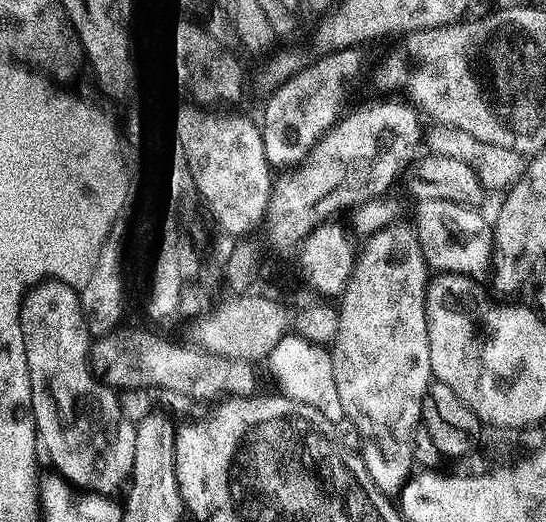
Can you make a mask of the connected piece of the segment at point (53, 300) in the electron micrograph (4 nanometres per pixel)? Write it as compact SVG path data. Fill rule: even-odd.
M43 281L26 292L25 299L22 300L22 308L20 309L20 333L24 337L24 353L28 361L28 377L30 378L30 388L32 389L32 413L34 414L34 424L38 430L38 440L41 450L46 451L46 455L50 458L50 463L55 472L61 475L63 479L74 489L81 489L86 493L95 495L115 494L114 490L118 486L125 484L130 477L132 469L132 461L136 457L136 433L134 432L135 424L128 421L125 411L122 409L119 396L116 394L115 388L107 387L97 375L94 374L94 368L90 365L90 349L92 346L92 336L86 328L86 322L82 316L82 306L78 300L78 291L71 284L60 283L57 281Z

